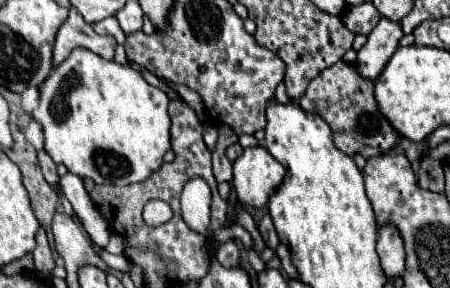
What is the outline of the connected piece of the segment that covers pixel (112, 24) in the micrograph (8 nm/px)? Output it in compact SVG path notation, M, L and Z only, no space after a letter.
M114 16L104 18L104 20L100 20L100 22L94 22L92 28L94 28L98 34L112 34L112 36L118 40L118 44L120 45L124 45L126 42L126 34L120 30L118 20L116 20Z

